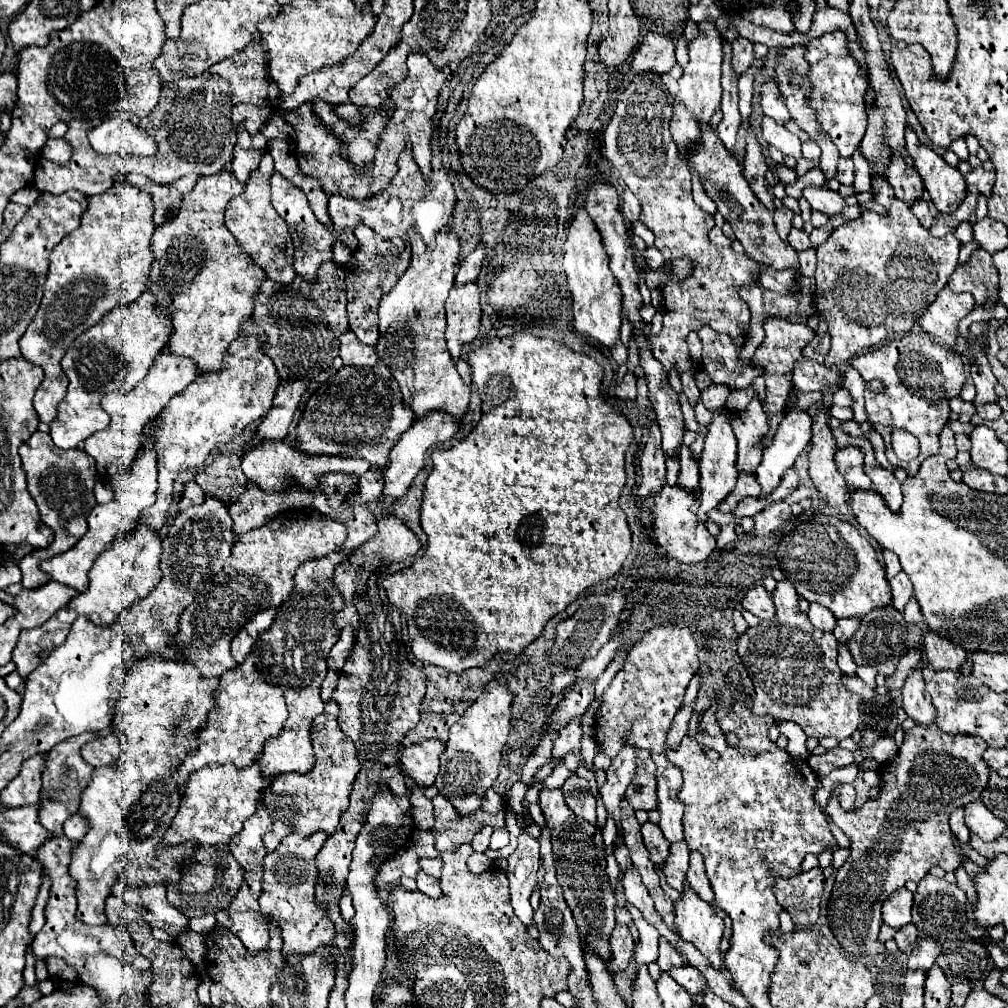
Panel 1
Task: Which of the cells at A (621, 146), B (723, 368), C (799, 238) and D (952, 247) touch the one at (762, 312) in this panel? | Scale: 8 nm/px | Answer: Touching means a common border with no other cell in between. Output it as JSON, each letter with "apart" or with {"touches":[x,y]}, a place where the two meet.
{"A":{"touches":[748,305]},"B":{"touches":[738,356]},"C":"apart","D":{"touches":[814,303]}}

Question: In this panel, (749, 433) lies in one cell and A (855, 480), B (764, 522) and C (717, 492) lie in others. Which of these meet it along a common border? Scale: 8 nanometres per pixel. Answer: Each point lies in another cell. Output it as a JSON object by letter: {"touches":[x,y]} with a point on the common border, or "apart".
{"A":"apart","B":"apart","C":{"touches":[736,441]}}

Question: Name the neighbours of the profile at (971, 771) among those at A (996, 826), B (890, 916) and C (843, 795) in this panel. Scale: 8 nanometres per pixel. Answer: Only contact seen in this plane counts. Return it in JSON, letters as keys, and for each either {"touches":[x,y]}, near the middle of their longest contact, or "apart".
{"A":{"touches":[971,801]},"B":{"touches":[886,900]},"C":{"touches":[840,804]}}

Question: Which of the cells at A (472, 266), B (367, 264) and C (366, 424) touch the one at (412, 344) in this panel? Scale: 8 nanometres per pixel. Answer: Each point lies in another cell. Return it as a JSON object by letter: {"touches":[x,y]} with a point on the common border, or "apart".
{"A":{"touches":[457,270]},"B":{"touches":[390,290]},"C":{"touches":[398,387]}}

